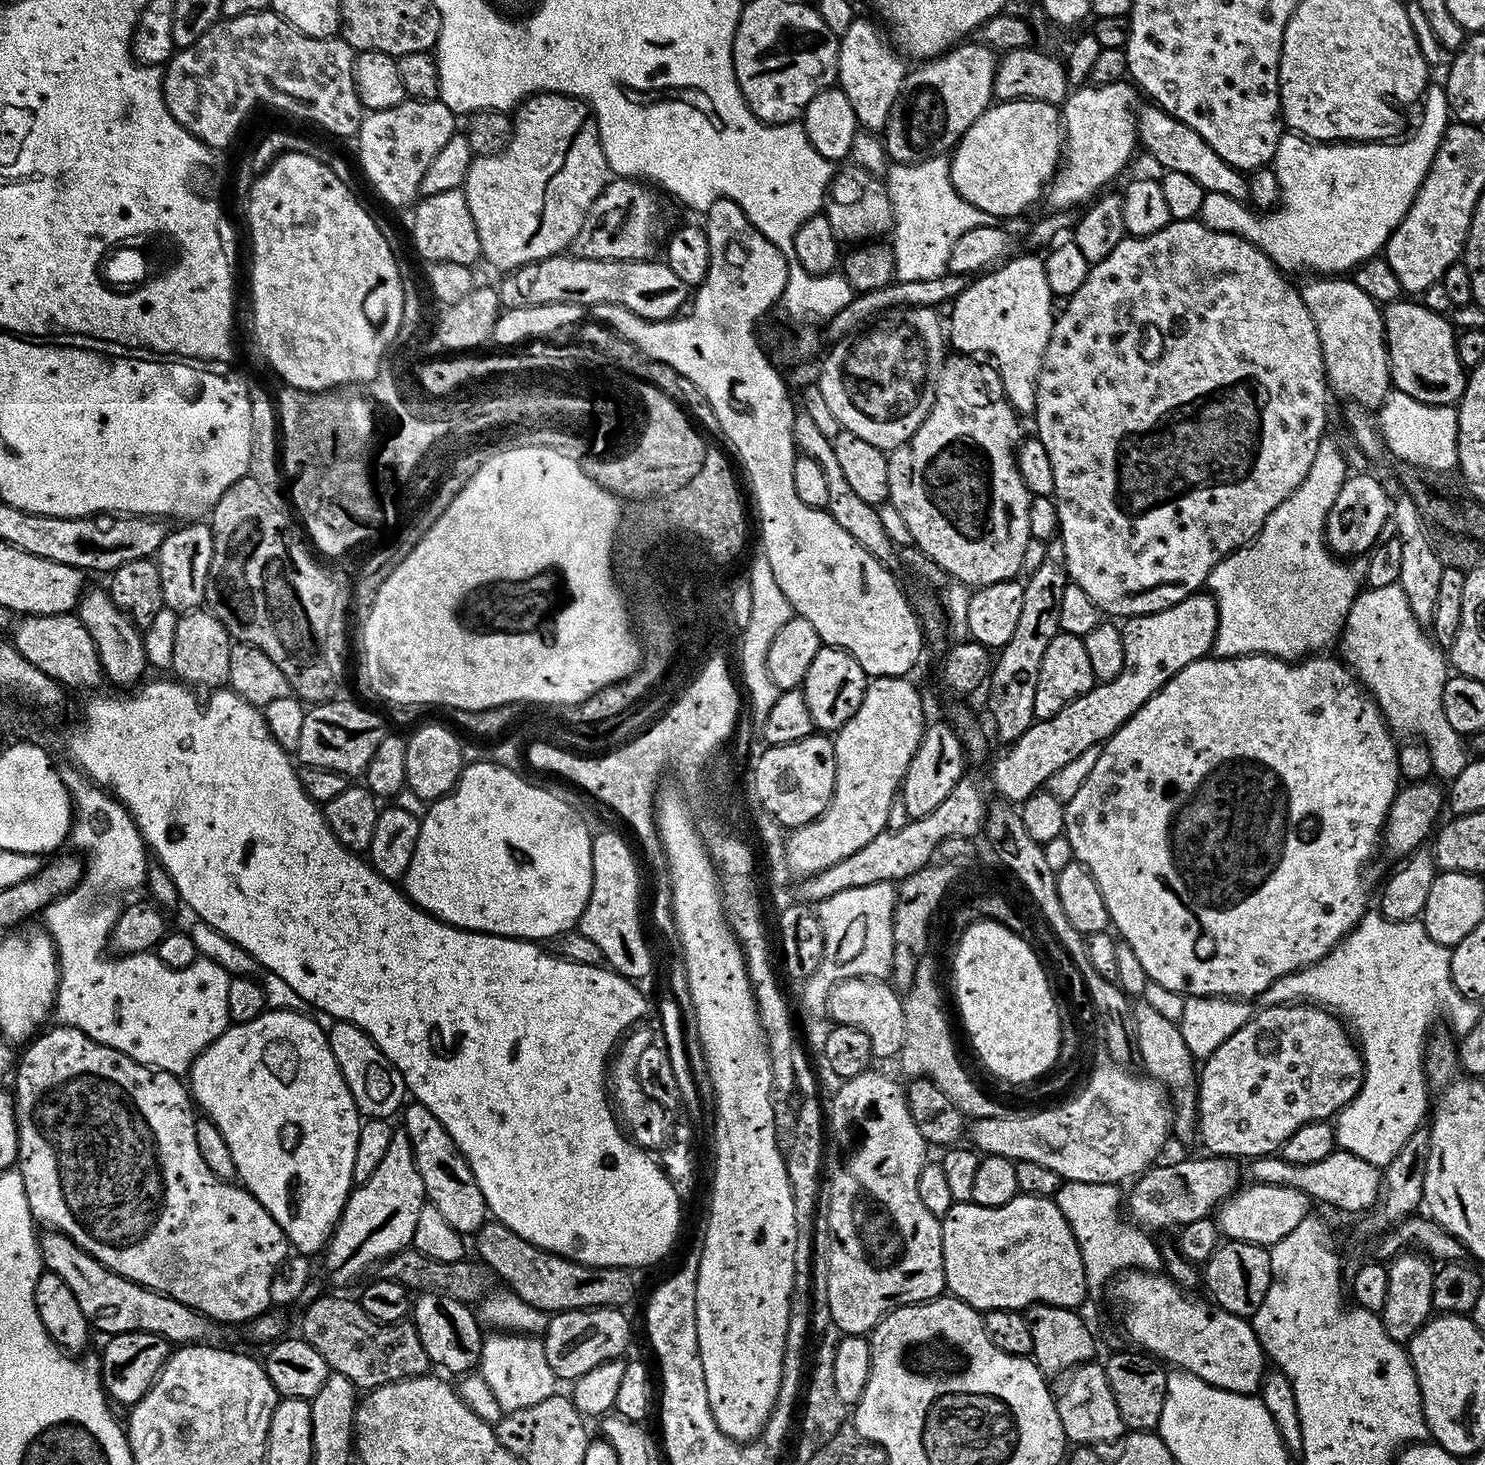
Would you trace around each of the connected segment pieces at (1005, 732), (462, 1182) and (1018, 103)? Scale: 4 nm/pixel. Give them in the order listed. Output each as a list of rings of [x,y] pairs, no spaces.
[[[1058,538],[1047,541],[1045,561],[1038,570],[1027,573],[1023,581],[1022,611],[1010,642],[999,649],[987,681],[988,712],[992,715],[992,724],[1004,742],[1016,740],[1036,720],[1034,714],[1034,690],[1038,686],[1038,670],[1046,646],[1054,642],[1060,632],[1060,603],[1062,590],[1070,582],[1066,562],[1066,550]]]
[[[415,1102],[403,1109],[404,1124],[402,1131],[410,1138],[410,1146],[414,1150],[414,1162],[418,1166],[418,1174],[422,1174],[422,1186],[427,1203],[438,1209],[461,1234],[474,1234],[487,1224],[490,1219],[488,1203],[482,1198],[482,1190],[478,1190],[478,1182],[466,1162],[466,1158],[458,1150],[454,1138],[446,1134],[446,1126],[426,1110],[426,1106]]]
[[[1001,100],[987,108],[966,130],[950,156],[952,181],[962,198],[978,210],[994,218],[1020,216],[1031,204],[1041,202],[1062,164],[1065,133],[1062,131],[1061,109],[1055,104],[1037,100]]]

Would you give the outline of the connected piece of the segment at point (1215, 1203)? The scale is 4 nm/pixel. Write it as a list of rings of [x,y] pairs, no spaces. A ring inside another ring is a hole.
[[[1211,1154],[1203,1157],[1205,1160],[1180,1160],[1177,1164],[1157,1163],[1148,1169],[1135,1181],[1136,1184],[1132,1188],[1132,1193],[1126,1196],[1126,1212],[1129,1217],[1139,1227],[1145,1230],[1153,1230],[1152,1228],[1170,1228],[1175,1226],[1183,1226],[1190,1222],[1198,1222],[1198,1218],[1209,1218],[1219,1209],[1224,1201],[1231,1198],[1234,1193],[1241,1187],[1240,1172],[1242,1176],[1242,1168],[1239,1168],[1235,1159],[1227,1156],[1213,1156]]]

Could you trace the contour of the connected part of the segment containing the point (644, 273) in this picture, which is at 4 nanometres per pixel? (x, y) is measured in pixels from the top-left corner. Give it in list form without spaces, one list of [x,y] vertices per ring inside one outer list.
[[[571,254],[551,256],[533,264],[509,271],[508,276],[498,284],[500,301],[504,308],[517,308],[523,304],[542,306],[543,304],[617,304],[647,320],[671,320],[683,313],[690,304],[690,286],[670,270],[663,259],[647,260],[591,260],[578,258]]]

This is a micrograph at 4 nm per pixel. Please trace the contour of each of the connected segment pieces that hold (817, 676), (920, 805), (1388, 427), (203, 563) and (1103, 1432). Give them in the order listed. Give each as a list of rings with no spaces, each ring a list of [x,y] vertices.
[[[820,647],[814,662],[810,662],[810,670],[806,670],[802,685],[813,725],[824,734],[839,732],[842,726],[846,726],[846,722],[850,722],[850,718],[854,718],[858,706],[862,706],[862,698],[869,683],[870,677],[845,648]]]
[[[947,722],[929,723],[904,775],[902,799],[909,817],[930,814],[930,810],[934,810],[934,806],[938,806],[938,802],[942,802],[942,798],[946,798],[946,794],[950,794],[950,790],[954,790],[954,786],[965,775],[964,764],[966,765],[964,748],[952,725]]]
[[[1399,390],[1393,391],[1385,399],[1382,405],[1384,413],[1378,416],[1380,435],[1384,439],[1384,447],[1393,456],[1404,460],[1405,465],[1417,470],[1431,472],[1433,474],[1448,474],[1451,468],[1458,465],[1458,411],[1455,407],[1447,404],[1427,404],[1418,402],[1418,398],[1410,398],[1410,394]]]
[[[188,522],[169,531],[154,557],[158,566],[158,578],[162,578],[164,607],[183,614],[195,612],[204,604],[206,578],[210,574],[210,558],[213,554],[214,538],[207,523]]]
[[[1103,1363],[1082,1364],[1068,1378],[1064,1389],[1056,1396],[1056,1409],[1062,1422],[1065,1441],[1072,1443],[1073,1440],[1076,1446],[1100,1446],[1103,1440],[1119,1441],[1126,1429],[1122,1414],[1118,1414],[1118,1405],[1114,1403],[1114,1394],[1110,1391]]]

